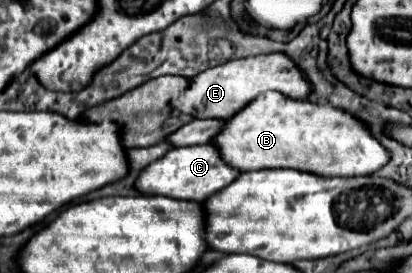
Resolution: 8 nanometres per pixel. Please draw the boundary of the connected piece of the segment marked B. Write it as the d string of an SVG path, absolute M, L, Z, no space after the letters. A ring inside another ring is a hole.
M274 91L258 95L228 121L230 123L226 123L226 127L218 133L214 143L220 147L222 159L240 171L292 167L324 177L352 177L376 173L378 169L382 169L382 165L386 165L386 161L390 161L390 151L372 135L366 121L358 121L358 117L342 109L330 109L324 105L314 105L310 101L294 101Z

